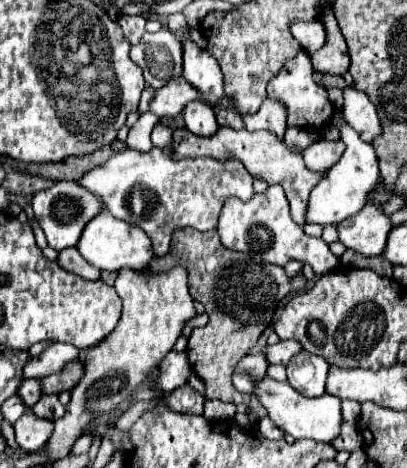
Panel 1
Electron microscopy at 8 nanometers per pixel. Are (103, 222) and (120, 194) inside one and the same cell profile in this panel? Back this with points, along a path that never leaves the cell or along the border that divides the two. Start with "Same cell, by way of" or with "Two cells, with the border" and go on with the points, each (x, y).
Two cells, with the border (105, 208), (111, 211), (114, 217), (126, 223), (131, 223), (134, 227), (140, 227), (142, 231), (145, 231), (153, 241), (155, 256)

